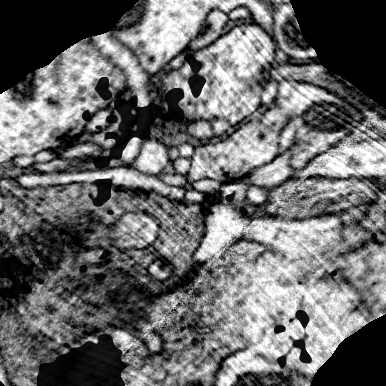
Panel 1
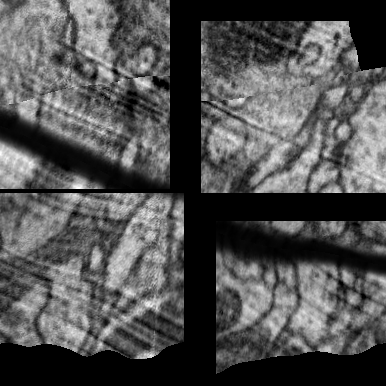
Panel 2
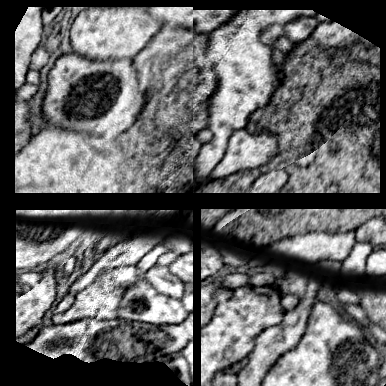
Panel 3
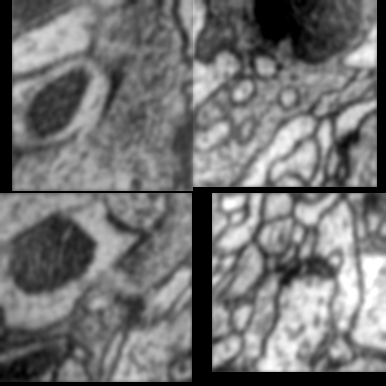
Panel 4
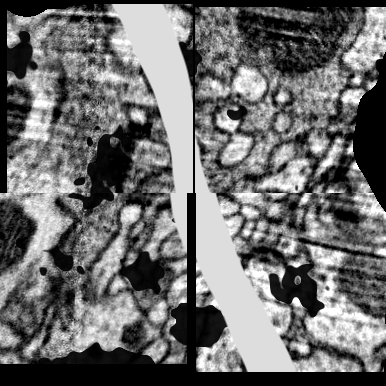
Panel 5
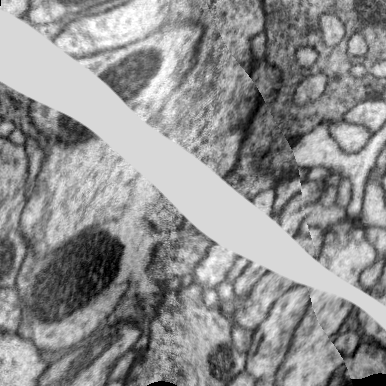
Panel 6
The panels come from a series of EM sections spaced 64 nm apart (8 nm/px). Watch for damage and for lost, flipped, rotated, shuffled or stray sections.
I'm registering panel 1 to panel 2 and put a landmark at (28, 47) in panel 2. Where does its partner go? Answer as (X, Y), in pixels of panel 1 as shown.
(165, 373)

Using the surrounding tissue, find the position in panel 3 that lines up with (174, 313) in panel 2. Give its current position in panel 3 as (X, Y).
(105, 335)

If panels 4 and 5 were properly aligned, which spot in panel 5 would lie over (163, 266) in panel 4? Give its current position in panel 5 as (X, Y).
(86, 257)

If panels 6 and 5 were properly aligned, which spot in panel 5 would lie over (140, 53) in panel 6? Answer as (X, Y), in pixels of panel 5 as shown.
(12, 82)

